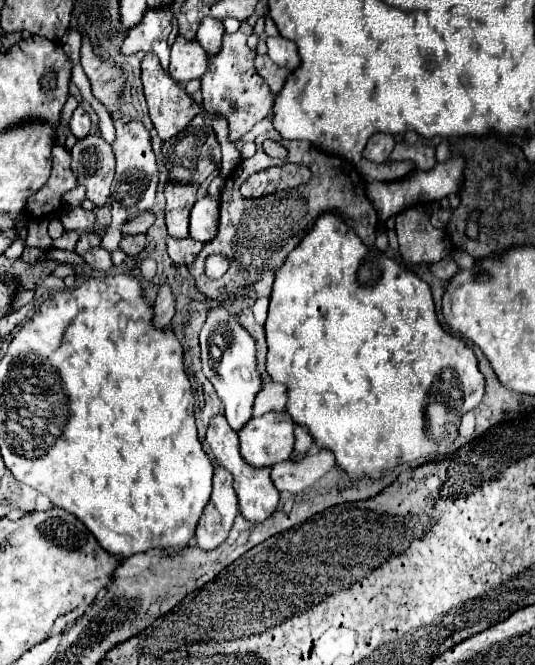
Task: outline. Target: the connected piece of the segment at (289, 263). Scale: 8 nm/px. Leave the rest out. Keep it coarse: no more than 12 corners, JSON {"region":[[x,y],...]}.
{"region":[[332,213],[266,371],[356,479],[450,455],[484,397],[430,287]]}

